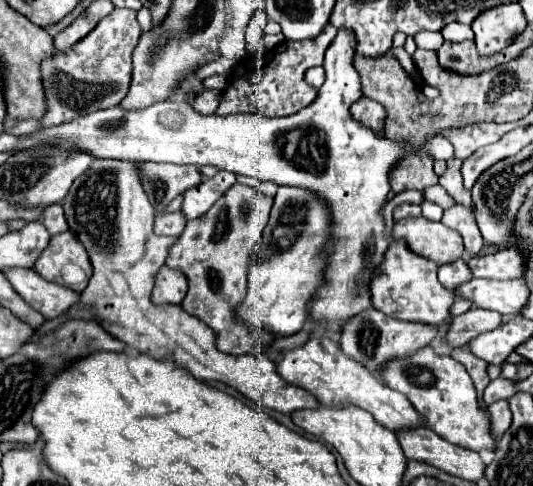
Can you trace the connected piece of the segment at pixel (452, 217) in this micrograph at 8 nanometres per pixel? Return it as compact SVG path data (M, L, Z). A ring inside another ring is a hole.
M461 204L445 210L441 222L453 230L457 230L461 236L463 236L463 242L465 242L465 250L469 254L479 254L481 248L483 248L483 238L481 238L481 232L477 228L477 222L475 222L475 216L471 210L463 208Z

